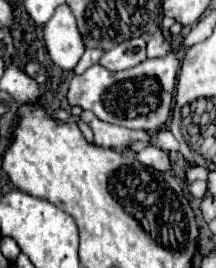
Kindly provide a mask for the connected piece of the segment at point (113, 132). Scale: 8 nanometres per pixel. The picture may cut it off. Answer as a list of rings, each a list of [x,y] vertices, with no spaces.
[[[90,111],[82,113],[82,121],[94,131],[94,143],[100,147],[124,151],[130,141],[136,141],[136,139],[150,141],[150,135],[146,131],[134,131],[134,129],[126,129],[120,125],[104,123],[98,117],[94,117],[94,113],[90,113]]]

